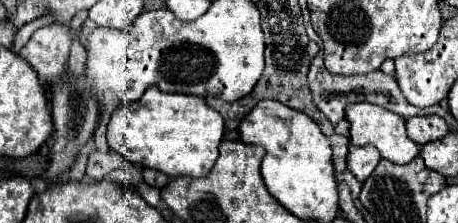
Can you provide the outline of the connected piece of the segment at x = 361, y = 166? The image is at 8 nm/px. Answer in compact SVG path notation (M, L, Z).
M348 145L348 169L350 173L358 179L358 181L366 181L366 177L376 169L378 161L380 161L380 153L376 147L372 145L364 145L364 147L356 147L356 145Z

